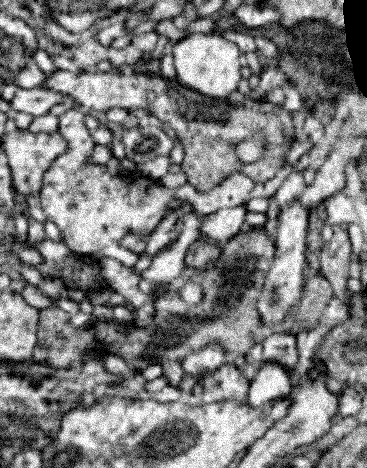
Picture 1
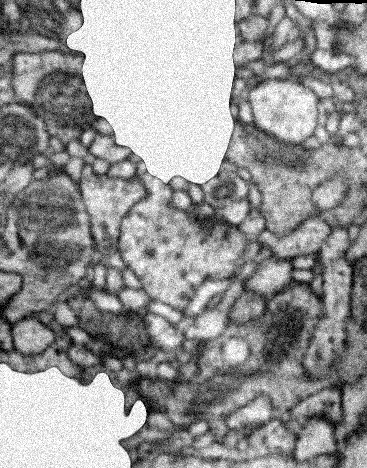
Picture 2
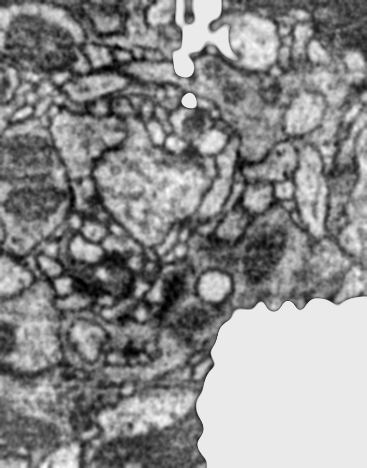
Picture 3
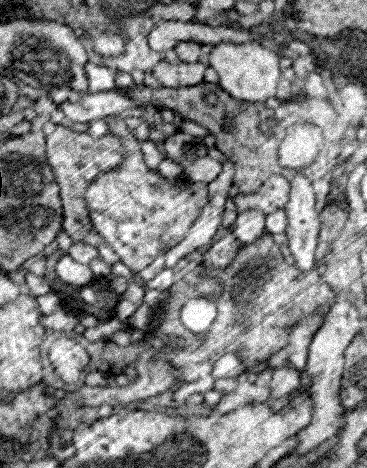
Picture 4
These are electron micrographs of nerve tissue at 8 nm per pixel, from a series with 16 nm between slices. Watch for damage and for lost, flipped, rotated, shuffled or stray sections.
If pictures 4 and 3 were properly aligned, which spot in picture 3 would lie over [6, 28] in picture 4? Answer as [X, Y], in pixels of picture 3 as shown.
[4, 12]

